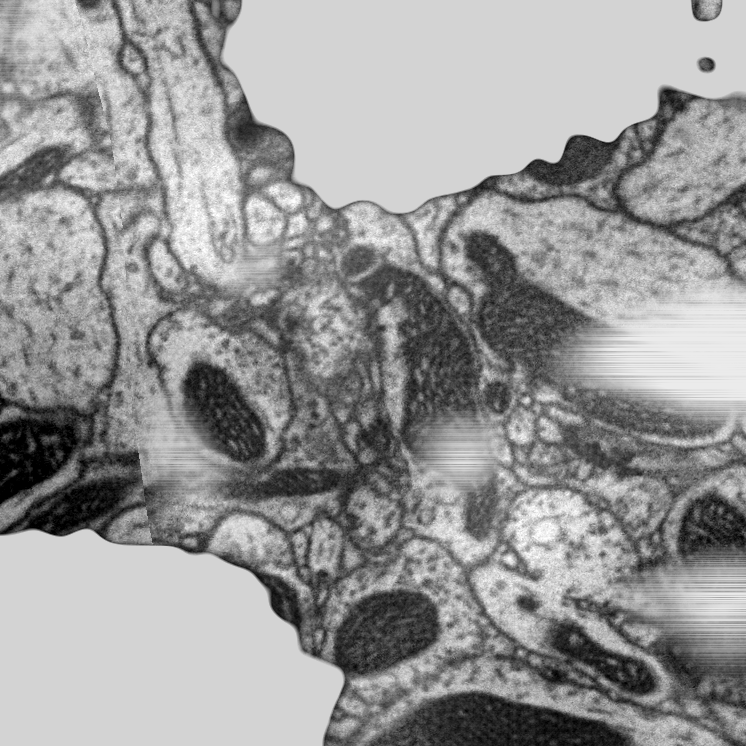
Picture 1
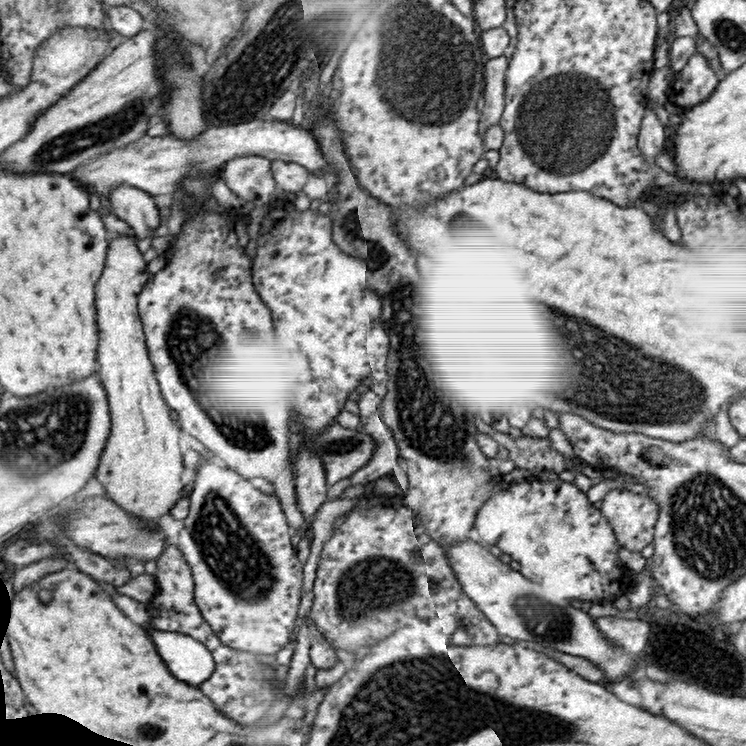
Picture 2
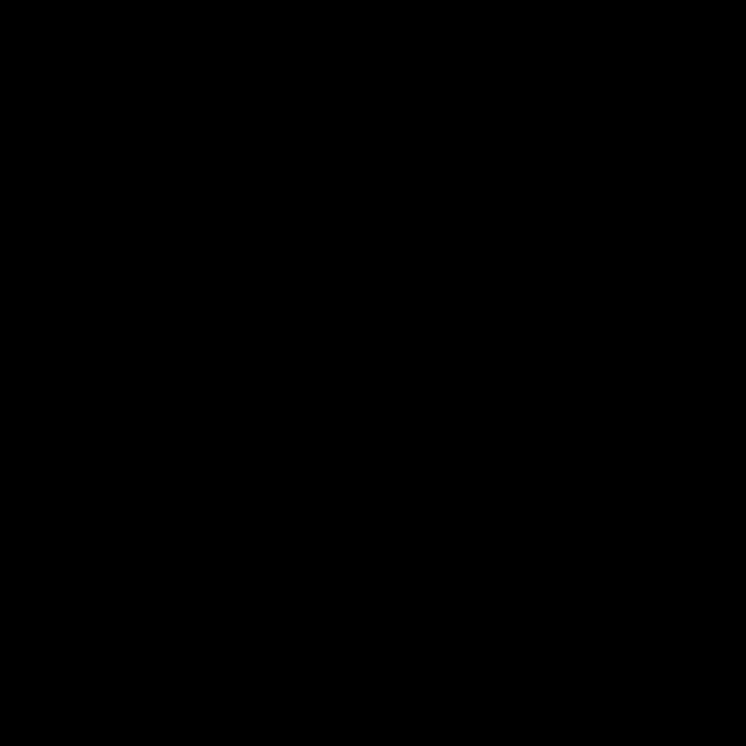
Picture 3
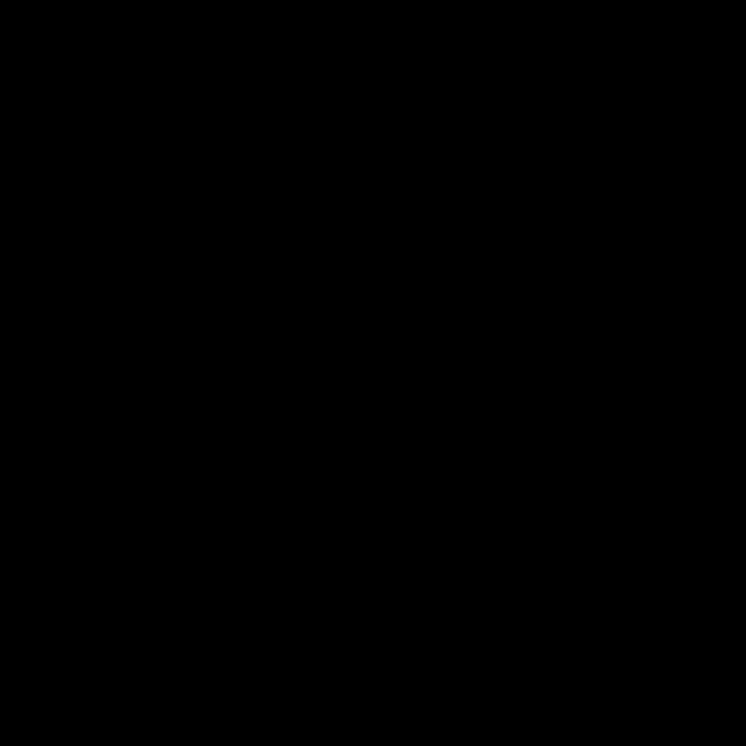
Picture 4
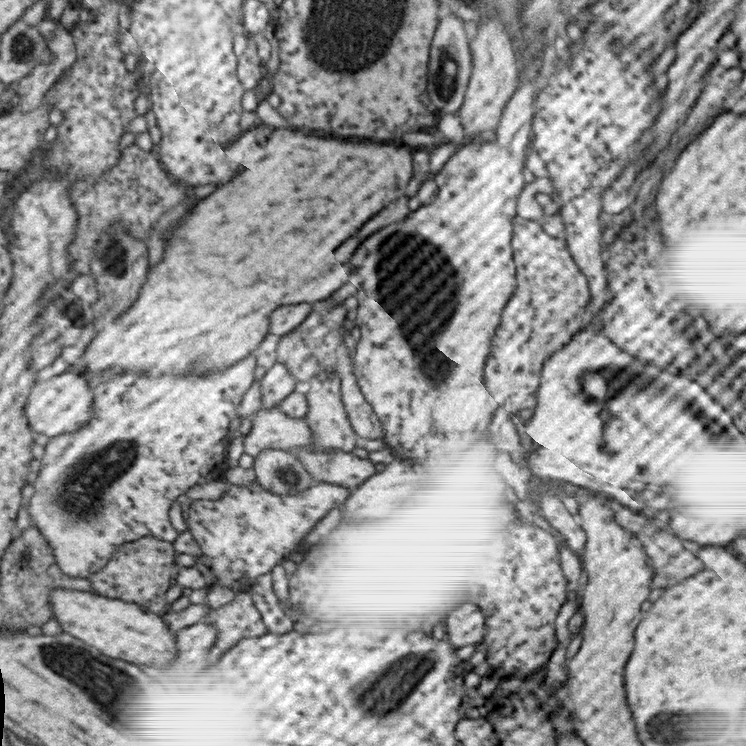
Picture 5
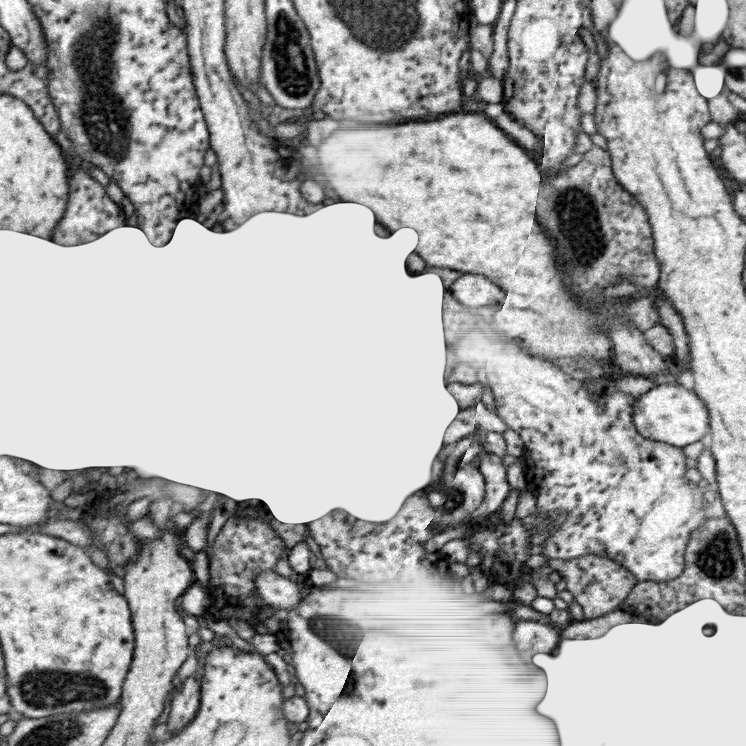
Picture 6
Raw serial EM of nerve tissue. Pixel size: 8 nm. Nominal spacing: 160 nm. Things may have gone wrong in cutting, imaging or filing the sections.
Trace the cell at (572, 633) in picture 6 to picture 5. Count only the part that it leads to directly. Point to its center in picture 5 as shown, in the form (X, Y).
(122, 631)

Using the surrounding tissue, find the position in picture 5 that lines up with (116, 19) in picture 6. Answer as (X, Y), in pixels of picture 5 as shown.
(625, 27)

